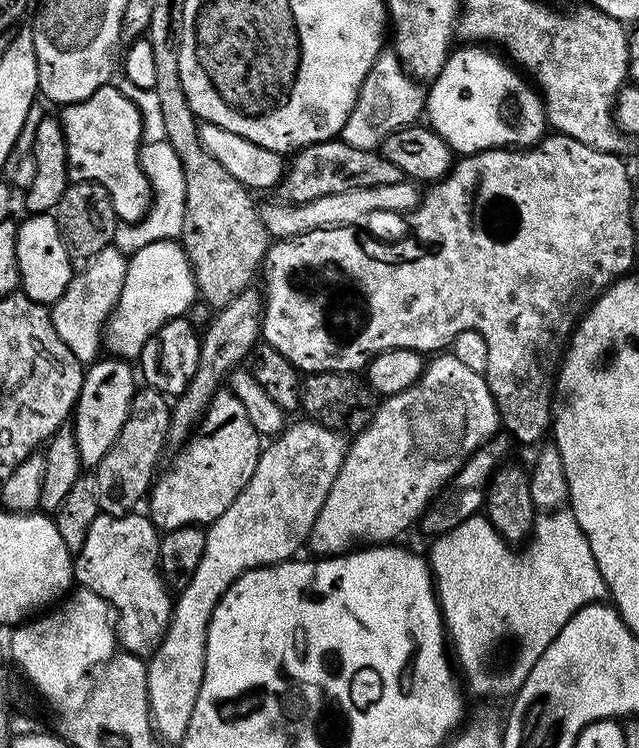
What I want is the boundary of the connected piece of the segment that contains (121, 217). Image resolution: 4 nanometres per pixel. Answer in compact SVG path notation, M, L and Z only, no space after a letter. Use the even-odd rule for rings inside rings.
M103 84L90 98L82 98L82 102L63 105L58 119L64 137L66 138L66 154L68 155L69 181L79 182L89 180L101 184L110 194L114 202L117 221L125 224L137 224L148 213L152 204L152 187L148 175L140 165L140 145L143 138L143 120L140 117L138 106L126 98L121 90L115 89L111 84Z

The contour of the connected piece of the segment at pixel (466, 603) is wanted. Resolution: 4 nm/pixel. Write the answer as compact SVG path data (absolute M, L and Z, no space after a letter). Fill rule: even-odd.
M548 510L537 515L532 534L523 545L524 556L519 556L517 549L500 537L484 514L466 518L466 522L454 526L454 530L435 537L431 544L430 567L437 600L457 665L484 674L480 680L466 684L467 691L476 696L513 697L525 684L534 662L538 662L548 643L562 626L566 626L569 618L579 608L603 601L609 595L598 562L594 562L590 542L586 542L582 526L578 526L568 510Z

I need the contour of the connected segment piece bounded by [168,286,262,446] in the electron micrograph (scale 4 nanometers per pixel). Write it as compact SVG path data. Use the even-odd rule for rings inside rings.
M248 287L242 294L225 308L219 309L215 313L216 317L208 324L208 329L203 329L200 337L200 357L198 358L198 370L194 370L194 378L186 386L186 390L172 404L172 417L168 427L168 444L174 446L183 445L184 441L196 431L196 426L204 416L205 410L210 406L210 402L216 397L216 393L221 391L220 384L229 379L230 373L241 367L249 359L250 353L255 349L261 339L260 322L262 319L262 296L255 287Z

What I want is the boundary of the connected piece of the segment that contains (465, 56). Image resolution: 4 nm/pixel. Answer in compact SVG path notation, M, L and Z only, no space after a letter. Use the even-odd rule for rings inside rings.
M457 47L449 55L444 63L444 69L436 75L427 89L427 123L456 154L484 152L488 148L527 148L540 143L546 135L544 102L540 98L539 91L522 75L521 69L513 66L499 51L491 47L460 47L464 48Z

